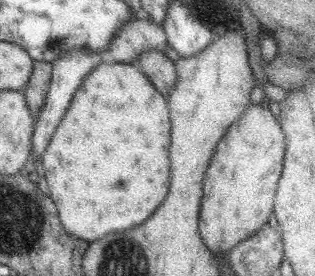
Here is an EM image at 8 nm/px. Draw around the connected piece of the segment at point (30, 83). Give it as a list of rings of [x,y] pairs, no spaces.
[[[32,62],[32,73],[27,79],[26,85],[21,89],[24,99],[33,118],[38,116],[38,112],[43,106],[43,101],[50,85],[52,64],[50,62]]]

